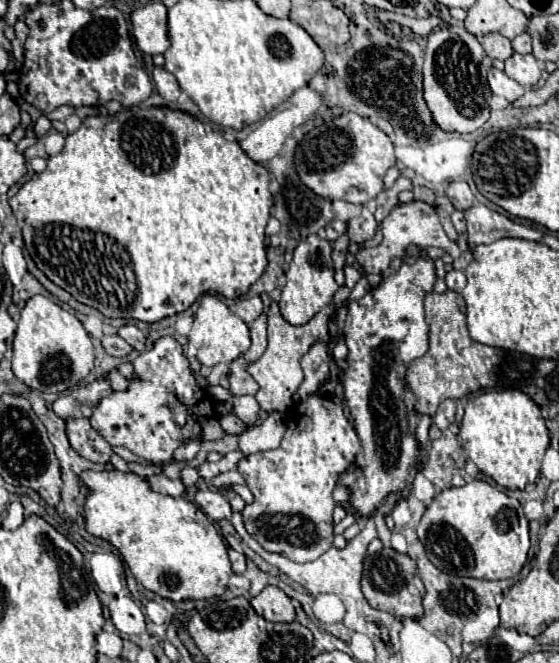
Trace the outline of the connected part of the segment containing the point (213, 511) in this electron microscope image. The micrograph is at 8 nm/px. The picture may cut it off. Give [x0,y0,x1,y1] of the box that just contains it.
[196,490,232,520]

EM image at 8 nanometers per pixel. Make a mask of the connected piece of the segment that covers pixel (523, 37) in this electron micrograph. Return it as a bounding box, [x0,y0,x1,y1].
[512,32,532,54]

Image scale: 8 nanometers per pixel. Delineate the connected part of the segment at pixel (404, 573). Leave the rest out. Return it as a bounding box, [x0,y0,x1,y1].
[362,548,426,618]

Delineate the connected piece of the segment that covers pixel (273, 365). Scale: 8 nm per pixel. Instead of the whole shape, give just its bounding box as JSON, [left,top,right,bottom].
[246,302,330,412]

